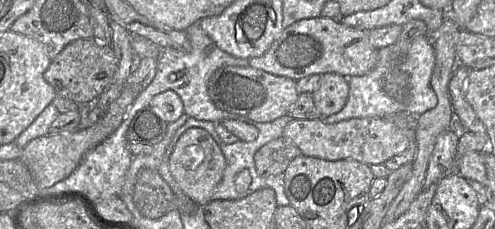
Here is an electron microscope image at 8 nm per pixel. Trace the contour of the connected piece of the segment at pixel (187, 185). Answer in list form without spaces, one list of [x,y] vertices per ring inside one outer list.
[[[192,127],[178,139],[169,158],[170,172],[186,196],[205,206],[220,184],[226,168],[226,158],[212,135],[203,128]]]

